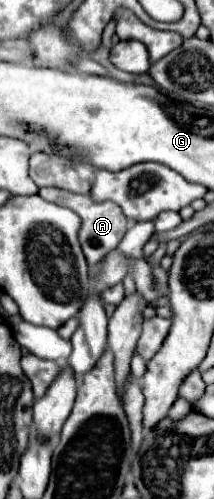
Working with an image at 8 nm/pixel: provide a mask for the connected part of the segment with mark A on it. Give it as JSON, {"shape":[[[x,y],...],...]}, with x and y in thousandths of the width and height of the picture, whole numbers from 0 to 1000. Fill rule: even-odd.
{"shape":[[[206,375],[178,383],[178,391],[196,391],[215,403],[243,403],[262,411],[299,411],[299,415],[336,419],[355,431],[374,431],[374,439],[383,439],[374,491],[383,491],[383,503],[393,503],[421,531],[449,531],[505,503],[542,499],[589,467],[589,435],[570,431],[570,419],[523,403],[439,407],[421,399],[421,391],[364,391],[364,387],[327,387],[327,383],[252,379],[252,375]]]}

